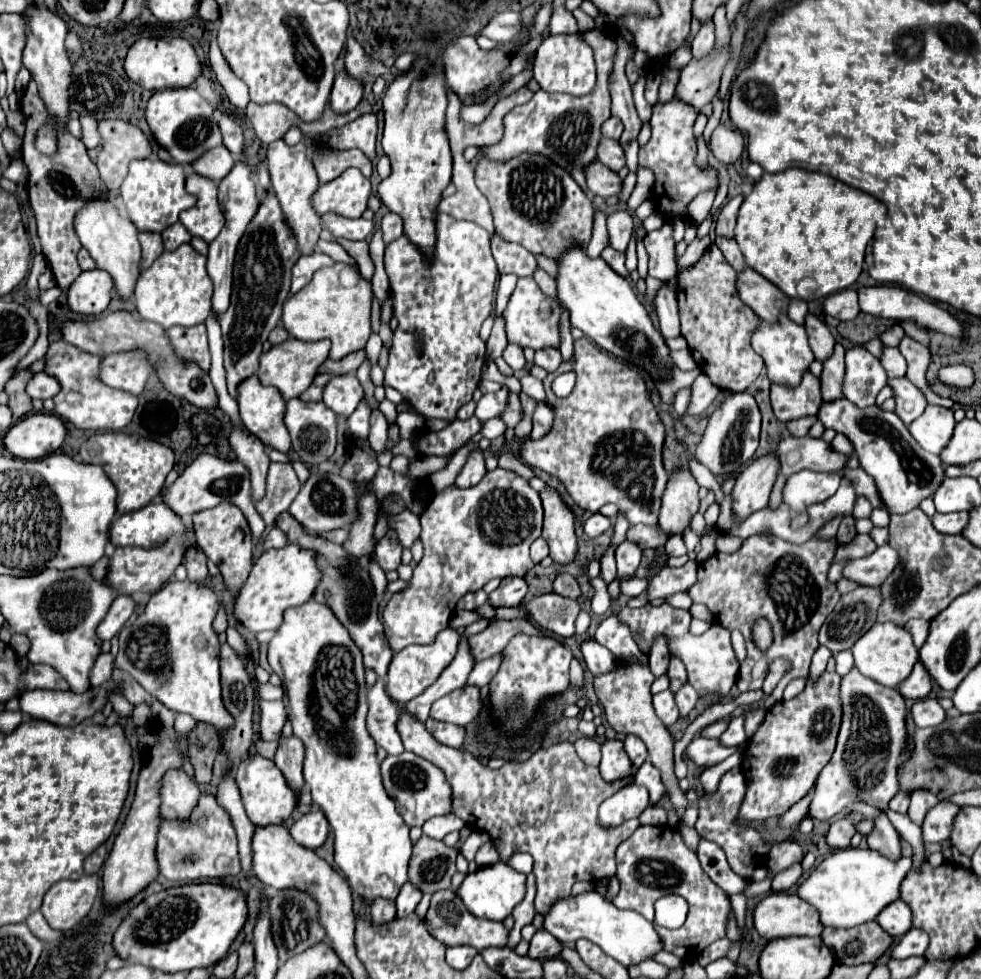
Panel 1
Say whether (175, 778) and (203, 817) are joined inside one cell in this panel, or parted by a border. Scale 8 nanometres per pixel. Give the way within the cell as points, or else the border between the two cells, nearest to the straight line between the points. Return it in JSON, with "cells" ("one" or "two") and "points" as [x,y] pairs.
{"cells":"two","points":[[164,820],[178,822],[190,821],[193,811],[197,808],[197,805],[199,804],[199,799],[201,798],[201,795],[204,792]]}

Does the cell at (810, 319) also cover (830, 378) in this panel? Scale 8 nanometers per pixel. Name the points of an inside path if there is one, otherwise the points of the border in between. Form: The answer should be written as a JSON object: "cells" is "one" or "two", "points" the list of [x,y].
{"cells":"two","points":[[822,362],[829,359],[829,357],[833,354],[833,349],[836,342]]}

